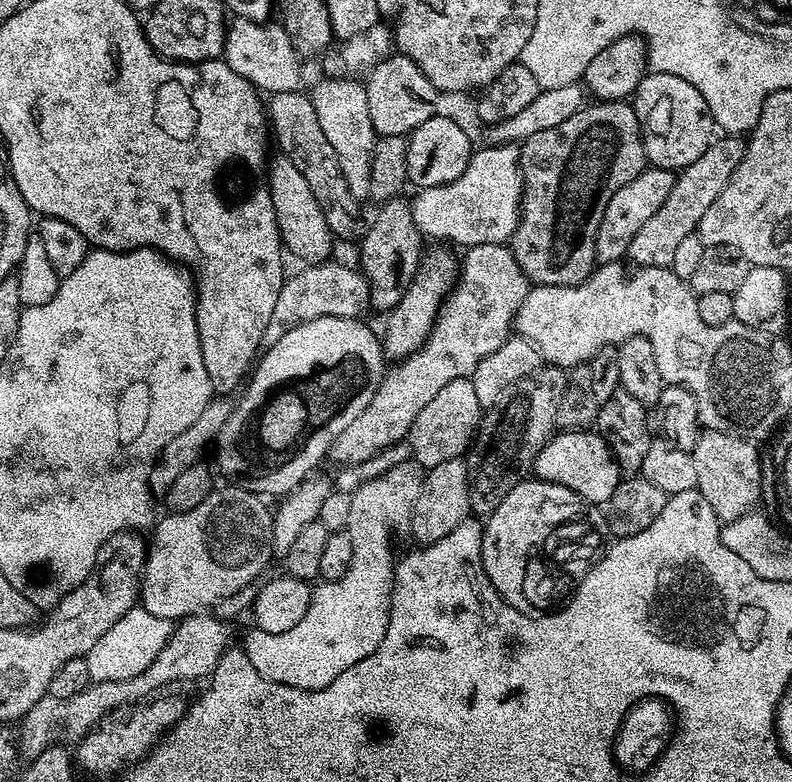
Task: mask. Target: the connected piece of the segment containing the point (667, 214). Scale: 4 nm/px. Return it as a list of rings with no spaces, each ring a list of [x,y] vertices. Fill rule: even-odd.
[[[724,134],[713,139],[706,154],[702,154],[702,158],[697,158],[695,162],[690,162],[690,166],[686,166],[677,175],[674,190],[670,190],[666,202],[662,202],[658,214],[653,214],[646,226],[642,226],[638,234],[634,234],[626,253],[627,259],[632,259],[633,265],[642,268],[669,267],[674,262],[674,250],[687,235],[699,229],[702,214],[710,210],[710,202],[714,202],[714,198],[718,198],[722,190],[726,190],[726,182],[730,182],[734,170],[738,170],[742,162],[745,147],[745,141],[736,134]]]

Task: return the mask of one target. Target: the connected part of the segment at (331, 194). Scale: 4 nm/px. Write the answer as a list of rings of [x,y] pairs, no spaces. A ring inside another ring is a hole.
[[[297,90],[271,94],[266,104],[271,135],[274,137],[275,143],[276,140],[280,143],[279,151],[282,155],[290,158],[290,162],[294,162],[294,166],[298,166],[298,170],[302,170],[304,176],[309,178],[333,176],[328,188],[321,187],[318,192],[320,203],[324,205],[326,226],[330,226],[333,237],[337,241],[359,242],[364,239],[366,227],[366,220],[360,217],[361,205],[348,193],[344,181],[336,178],[340,175],[338,154],[334,154],[334,146],[330,146],[330,141],[326,139],[326,134],[323,132],[321,124],[318,123],[318,110],[314,110],[311,95],[304,93],[303,96],[302,93],[303,91]]]

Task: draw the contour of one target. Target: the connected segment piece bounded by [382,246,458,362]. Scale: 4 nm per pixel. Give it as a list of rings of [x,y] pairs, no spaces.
[[[436,246],[432,253],[421,259],[414,275],[407,281],[401,291],[400,300],[396,307],[387,313],[388,325],[382,331],[382,349],[385,357],[399,362],[411,352],[417,352],[432,333],[441,307],[448,298],[458,279],[458,260],[447,252],[447,247]]]

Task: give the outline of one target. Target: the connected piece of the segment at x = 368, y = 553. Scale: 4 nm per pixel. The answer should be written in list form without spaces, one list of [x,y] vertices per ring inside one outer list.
[[[396,464],[389,472],[368,480],[357,492],[351,493],[350,518],[347,532],[354,546],[354,558],[350,558],[350,570],[340,580],[330,580],[312,588],[310,606],[306,614],[302,614],[302,622],[290,626],[290,630],[282,630],[282,634],[270,634],[259,630],[242,641],[244,652],[250,658],[254,670],[262,674],[270,682],[278,682],[286,686],[294,686],[298,690],[322,690],[342,674],[342,670],[350,670],[354,662],[362,662],[382,642],[386,634],[386,626],[390,622],[390,606],[392,605],[392,588],[396,582],[397,561],[392,560],[392,531],[395,528],[409,527],[412,519],[412,507],[418,498],[418,490],[424,481],[424,472],[419,464]]]

